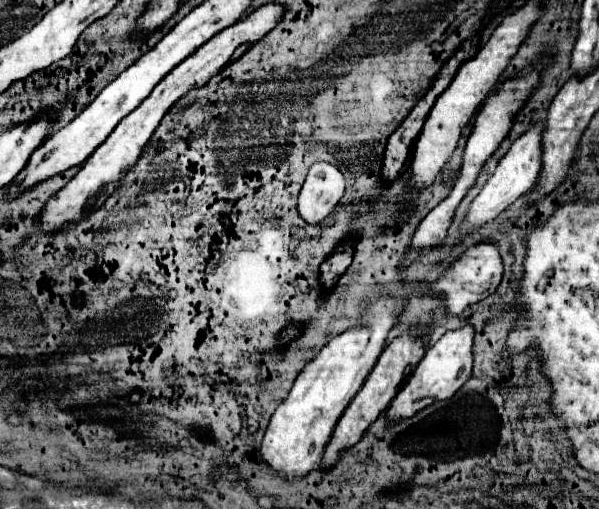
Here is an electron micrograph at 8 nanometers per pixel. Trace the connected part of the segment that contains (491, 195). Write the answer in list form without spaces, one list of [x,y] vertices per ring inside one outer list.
[[[537,123],[535,127],[525,131],[511,145],[507,155],[499,161],[495,173],[489,177],[489,181],[485,183],[485,187],[481,189],[477,199],[471,203],[471,209],[469,209],[469,213],[467,213],[465,221],[463,221],[461,233],[473,231],[475,227],[479,227],[483,223],[493,221],[501,211],[505,211],[511,203],[515,203],[521,195],[529,193],[537,185],[541,169],[543,169],[543,143],[541,143],[541,139],[543,139],[543,123]]]

